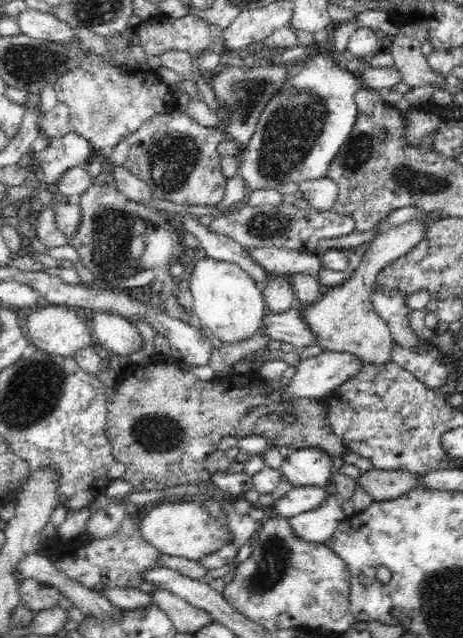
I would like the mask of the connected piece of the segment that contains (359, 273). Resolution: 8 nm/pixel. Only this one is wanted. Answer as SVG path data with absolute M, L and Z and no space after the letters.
M421 212L419 218L413 218L407 224L399 224L370 242L370 248L362 256L358 267L348 274L339 285L325 290L325 294L312 305L301 306L304 321L316 334L316 345L325 352L347 352L358 356L365 363L385 364L390 361L393 337L387 324L375 311L372 294L377 289L376 276L378 272L395 259L407 255L426 235L426 224L437 217L447 217L444 212Z

